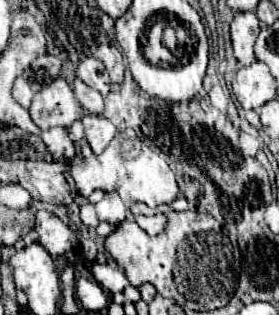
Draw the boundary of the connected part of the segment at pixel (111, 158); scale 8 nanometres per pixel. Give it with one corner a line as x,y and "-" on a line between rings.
126,129
118,133
112,143
100,153
94,155
90,147
82,149
82,155
76,155
70,163
70,171
76,183
76,189
82,197
88,197
92,191
116,191
124,203
142,201
148,207
158,207
162,203
172,203
178,197
178,185
172,169
166,159
154,153
136,133
134,129

